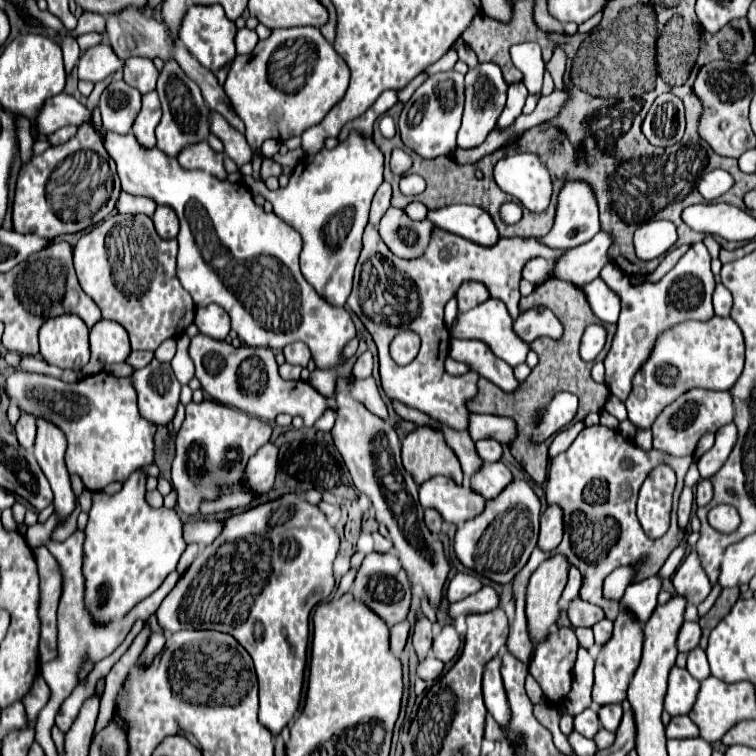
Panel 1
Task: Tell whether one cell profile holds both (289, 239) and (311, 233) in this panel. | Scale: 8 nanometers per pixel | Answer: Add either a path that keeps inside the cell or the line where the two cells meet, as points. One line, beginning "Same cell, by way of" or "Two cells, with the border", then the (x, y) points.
Two cells, with the border (273, 212), (301, 235), (303, 247), (299, 256), (299, 266), (304, 279), (329, 304), (343, 307)

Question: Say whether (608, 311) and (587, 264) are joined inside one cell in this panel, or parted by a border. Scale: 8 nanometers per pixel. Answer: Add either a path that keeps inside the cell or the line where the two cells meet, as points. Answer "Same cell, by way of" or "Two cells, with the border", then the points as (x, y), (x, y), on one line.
Two cells, with the border (581, 288), (581, 286), (587, 285), (589, 282), (594, 281), (594, 279), (599, 278)

